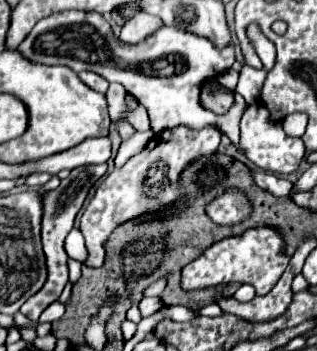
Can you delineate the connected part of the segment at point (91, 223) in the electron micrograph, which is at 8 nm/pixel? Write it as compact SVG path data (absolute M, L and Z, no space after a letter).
M186 125L172 127L168 131L162 131L156 137L156 143L152 139L148 141L146 149L134 155L122 169L114 169L106 175L106 179L98 185L92 201L88 203L82 219L80 219L80 231L86 239L88 257L84 261L86 267L102 267L104 263L104 241L114 231L116 225L134 219L146 211L162 209L176 199L182 197L176 181L182 173L182 169L196 157L210 155L218 149L222 133L208 125L202 129L190 129Z

